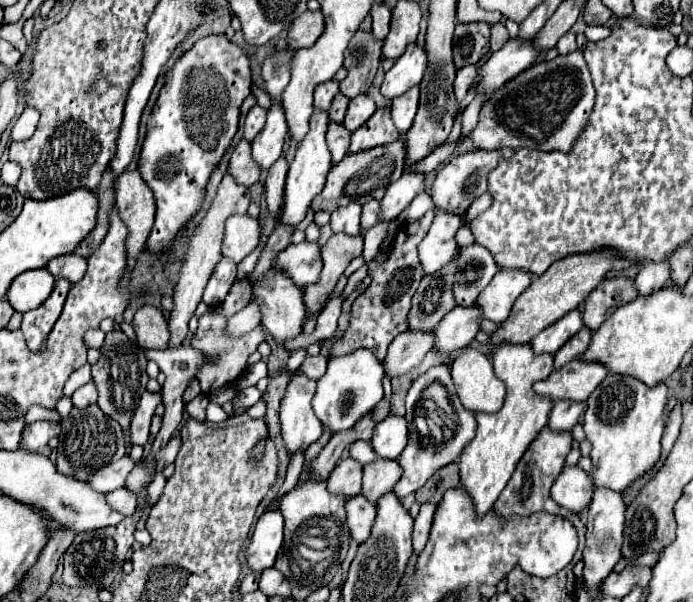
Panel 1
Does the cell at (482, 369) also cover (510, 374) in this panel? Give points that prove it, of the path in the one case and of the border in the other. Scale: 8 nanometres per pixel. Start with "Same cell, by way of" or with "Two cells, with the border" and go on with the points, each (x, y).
Two cells, with the border (475, 414), (481, 412), (494, 414), (504, 406), (507, 393), (506, 386), (501, 379), (496, 377), (490, 355)

